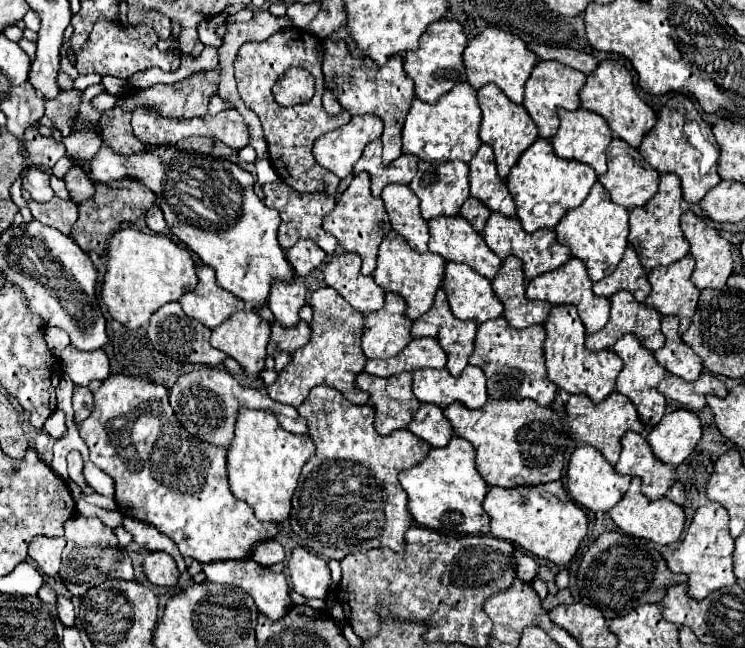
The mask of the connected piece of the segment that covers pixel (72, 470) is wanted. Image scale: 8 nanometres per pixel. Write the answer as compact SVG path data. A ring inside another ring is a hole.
M72 451L72 453L66 457L66 461L68 461L68 475L70 475L70 479L72 479L74 483L78 483L84 493L94 493L94 491L84 483L84 479L82 479L82 463L84 463L84 461L82 461L80 453L78 453L78 451Z

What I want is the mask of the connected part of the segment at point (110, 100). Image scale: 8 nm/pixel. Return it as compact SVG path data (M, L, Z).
M104 91L104 93L100 93L98 97L94 97L92 107L98 109L98 111L108 111L108 109L112 109L116 103L118 103L118 97L114 97L114 95L110 95L110 93Z

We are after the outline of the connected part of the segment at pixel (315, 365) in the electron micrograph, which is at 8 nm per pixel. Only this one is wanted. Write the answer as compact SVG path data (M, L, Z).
M330 287L316 289L312 293L310 307L314 313L310 321L312 337L304 347L292 353L292 361L288 363L288 367L284 367L284 371L278 373L278 379L266 388L269 397L296 407L306 399L312 387L328 385L338 389L350 403L366 405L368 395L364 395L364 391L360 391L354 383L356 375L364 369L362 363L366 365L364 353L360 351L360 331L364 329L364 315L348 307L348 303L344 303L344 299L340 299L340 295L336 295L336 291L332 291Z

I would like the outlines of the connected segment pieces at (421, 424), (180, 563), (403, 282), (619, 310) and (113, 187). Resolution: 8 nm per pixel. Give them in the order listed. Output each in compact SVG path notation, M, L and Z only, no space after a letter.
M430 403L420 405L406 429L432 447L444 447L452 439L452 427L448 427L440 407L432 407Z
M125 517L123 520L124 528L131 533L133 541L137 543L141 548L148 551L164 551L168 555L172 555L176 559L176 567L180 573L186 571L186 563L178 551L178 547L172 543L172 539L168 539L166 535L160 534L160 532L152 525L148 523L142 523L137 519L130 519Z
M392 231L380 243L376 271L372 273L372 277L378 287L382 287L384 291L392 291L404 299L404 303L406 303L404 315L414 321L420 315L424 315L428 311L428 307L432 307L440 279L444 277L444 263L446 261L440 259L436 253L412 251L408 247L408 243L404 243L404 239L400 239L400 235L396 235L396 231Z
M618 291L610 297L610 321L602 331L586 337L586 349L612 349L622 335L634 333L646 349L658 351L664 345L664 335L660 335L660 319L662 317L656 309L636 303L632 293Z
M122 179L116 183L98 183L94 187L96 187L96 195L78 205L80 217L72 229L72 239L84 251L94 251L98 255L104 255L110 235L124 221L122 215L144 215L156 203L156 195L152 195L146 187L140 187L136 181L130 179Z

